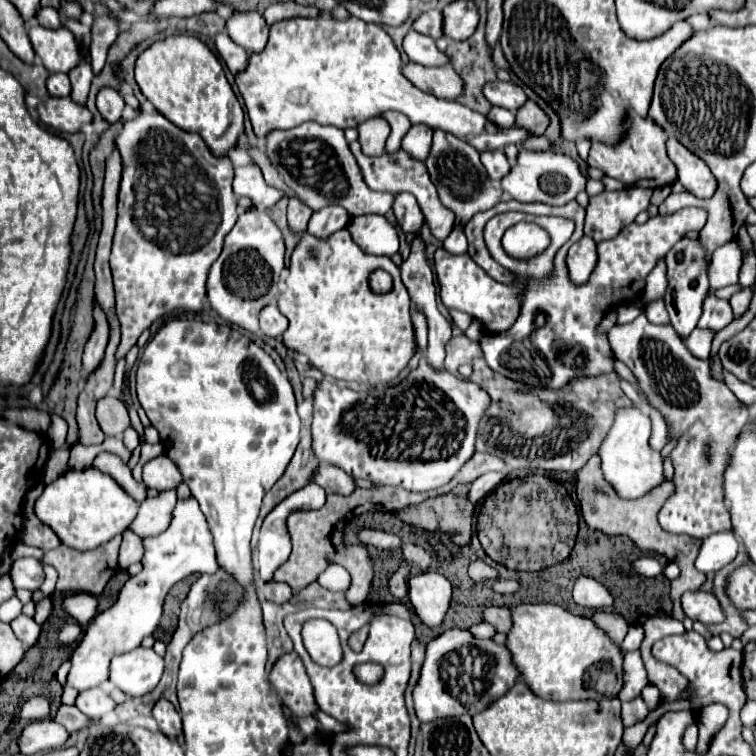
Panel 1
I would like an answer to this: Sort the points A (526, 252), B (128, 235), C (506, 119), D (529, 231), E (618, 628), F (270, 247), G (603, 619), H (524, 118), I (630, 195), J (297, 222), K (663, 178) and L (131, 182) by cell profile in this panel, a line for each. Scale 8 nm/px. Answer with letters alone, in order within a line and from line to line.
A D
B L
C
E G
F
H
I
J
K

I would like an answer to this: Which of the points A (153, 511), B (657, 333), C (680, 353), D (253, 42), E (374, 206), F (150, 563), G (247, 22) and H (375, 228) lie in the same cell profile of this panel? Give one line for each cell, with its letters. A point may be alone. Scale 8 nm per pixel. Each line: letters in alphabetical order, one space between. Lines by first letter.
A
B C
D G
E
F
H

